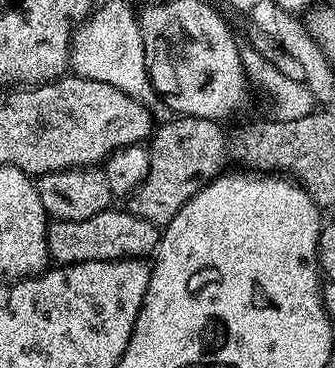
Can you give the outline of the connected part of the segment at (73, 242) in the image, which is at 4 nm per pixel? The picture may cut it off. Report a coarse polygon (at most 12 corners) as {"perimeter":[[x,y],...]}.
{"perimeter":[[111,208],[46,227],[63,266],[145,259],[159,227]]}

